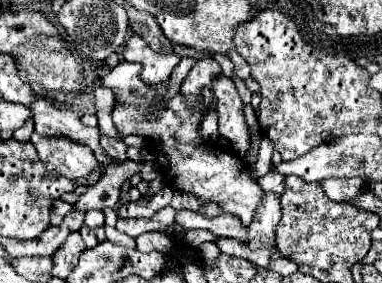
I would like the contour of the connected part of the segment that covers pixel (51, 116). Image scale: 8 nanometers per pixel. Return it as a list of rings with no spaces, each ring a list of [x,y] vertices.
[[[36,97],[28,109],[32,111],[35,130],[42,135],[52,135],[52,137],[70,137],[74,141],[80,141],[88,145],[94,151],[94,157],[106,167],[108,165],[108,153],[100,145],[100,131],[98,127],[86,127],[76,113],[72,111],[62,111],[52,107],[46,99]]]

